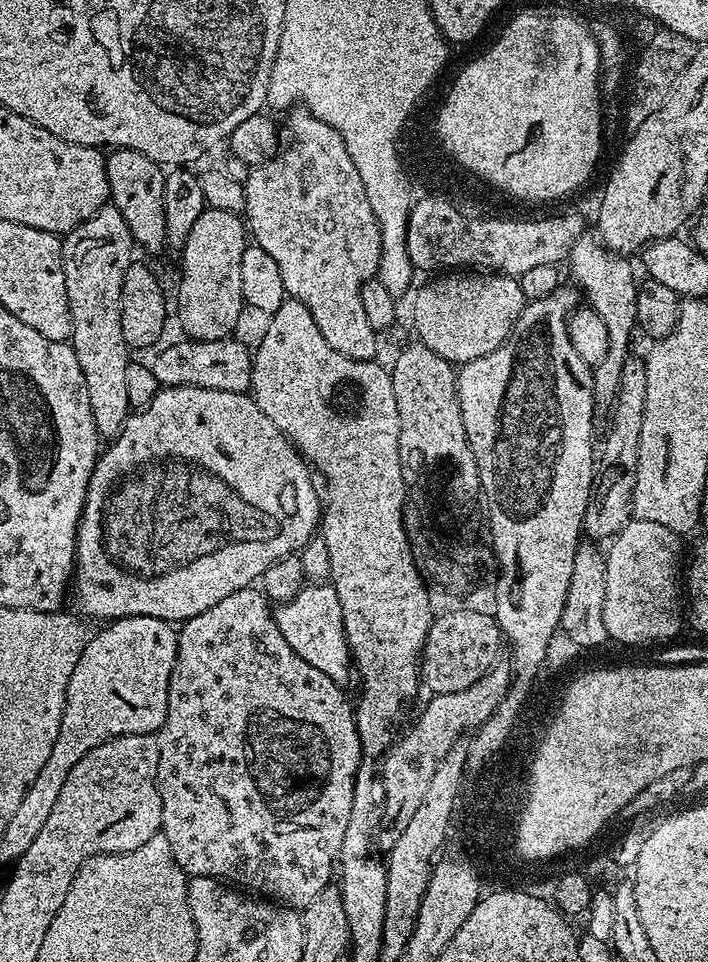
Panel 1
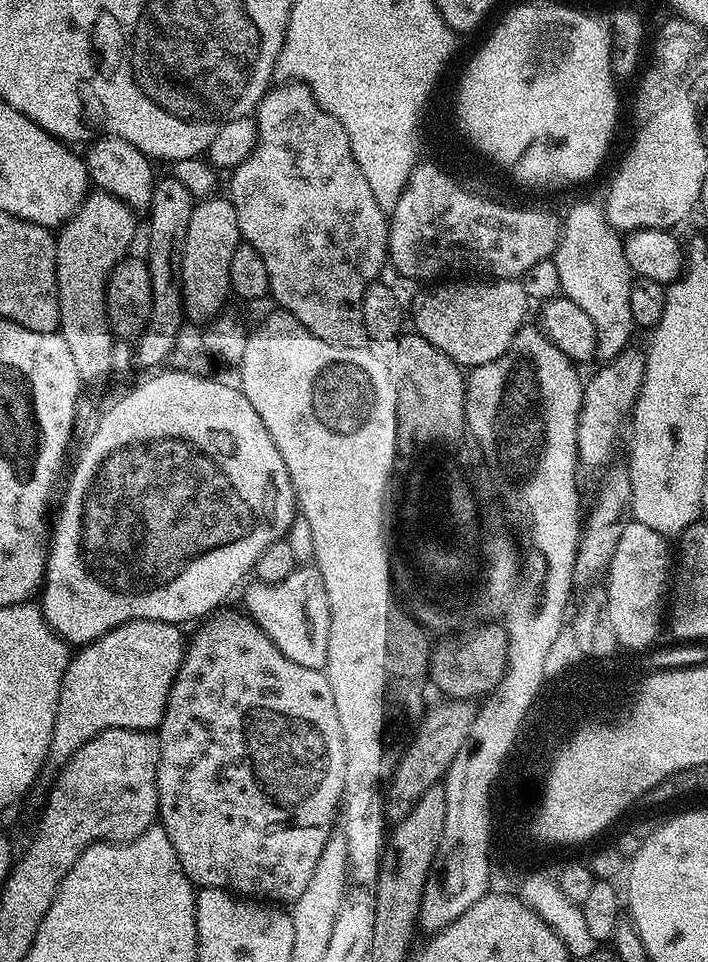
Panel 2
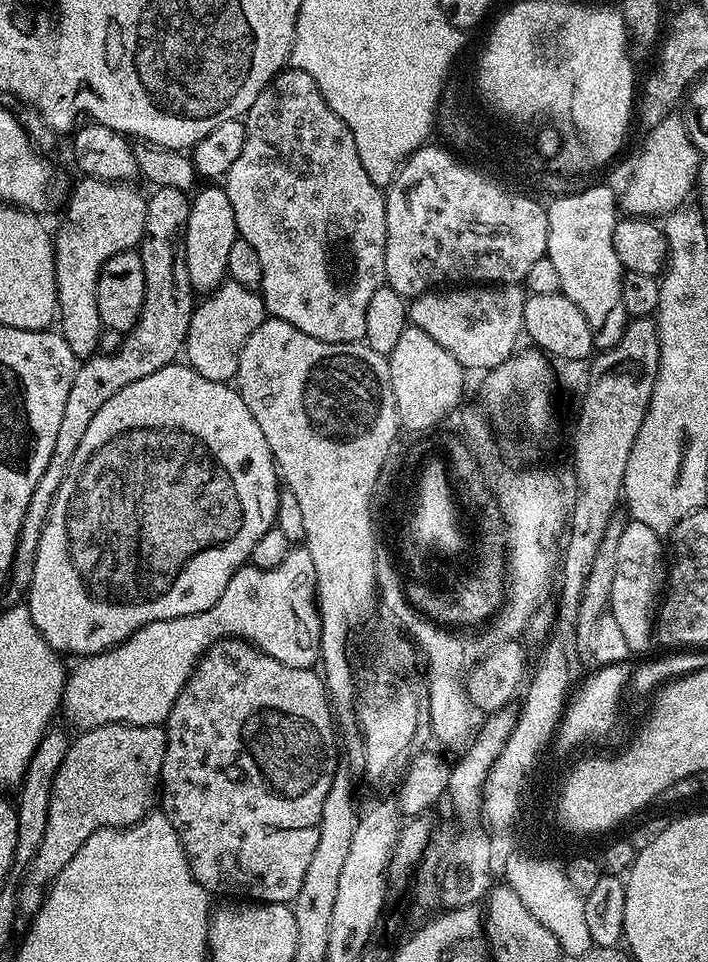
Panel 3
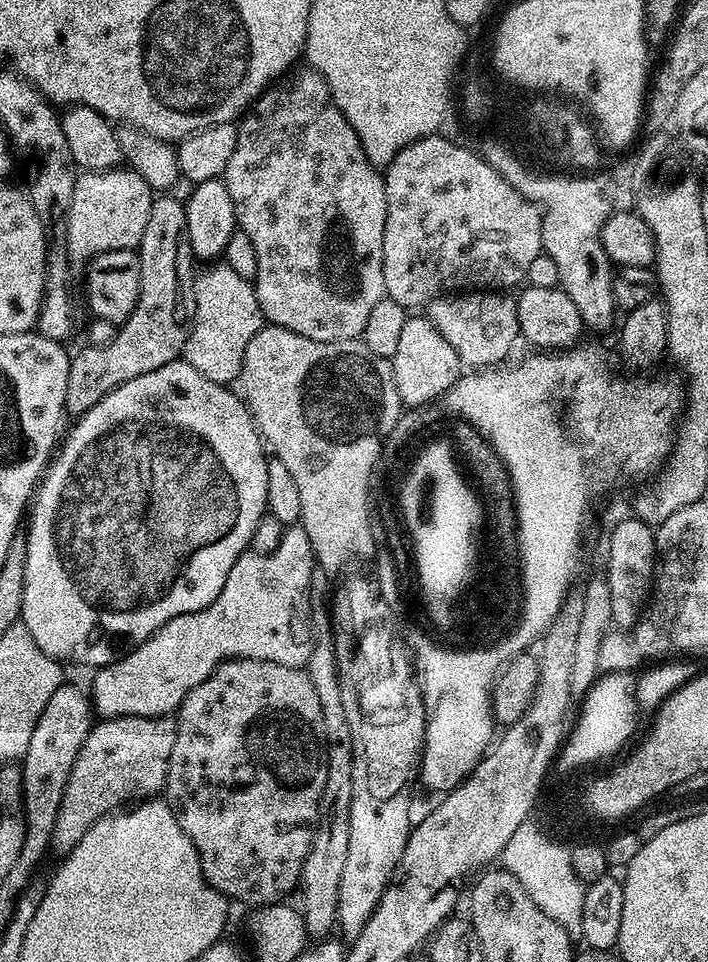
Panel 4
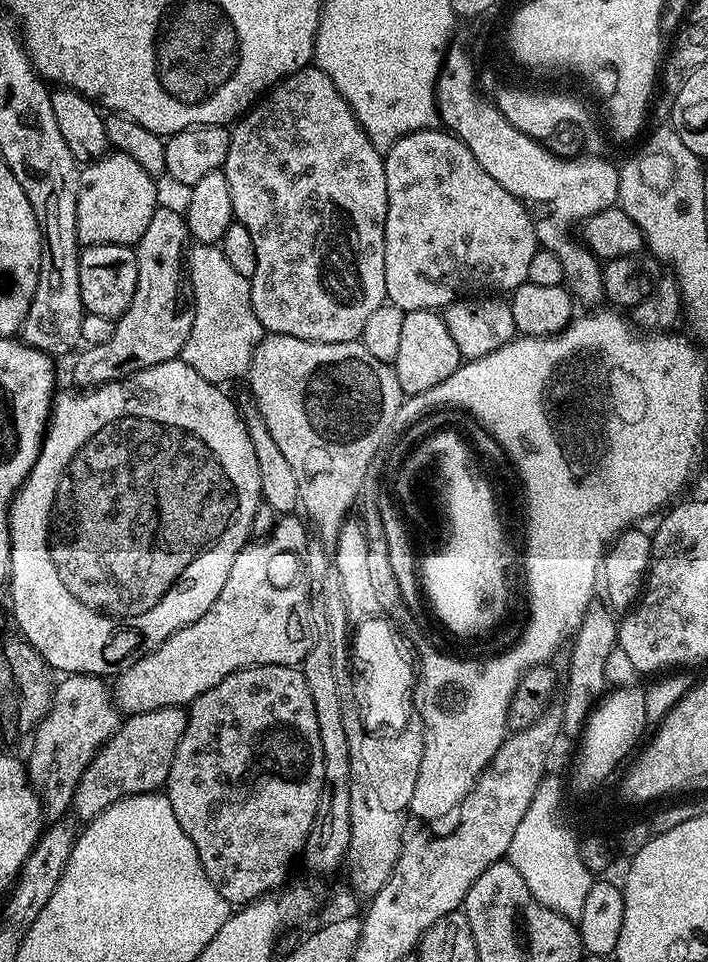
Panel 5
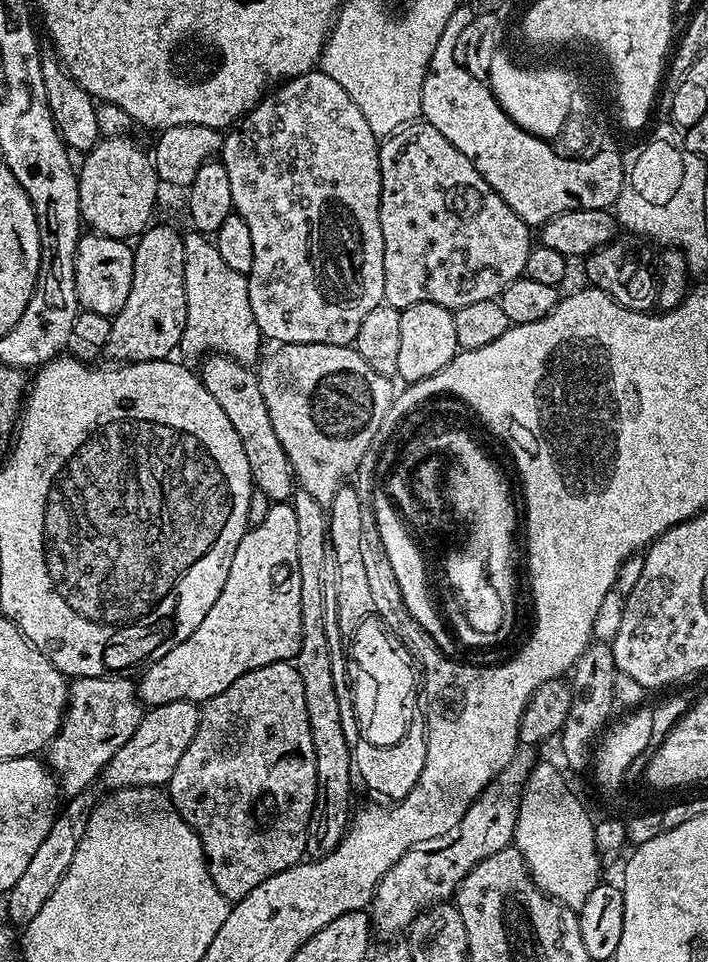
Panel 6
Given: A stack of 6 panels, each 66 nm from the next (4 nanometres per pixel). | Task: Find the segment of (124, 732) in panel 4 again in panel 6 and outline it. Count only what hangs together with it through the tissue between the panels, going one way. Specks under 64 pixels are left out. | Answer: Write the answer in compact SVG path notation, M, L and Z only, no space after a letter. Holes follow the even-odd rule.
M190 700L166 702L149 707L138 722L138 730L130 734L126 746L122 746L104 767L102 784L105 784L108 790L167 785L182 754L186 754L186 746L190 746L194 730L198 730L199 721L200 708Z

